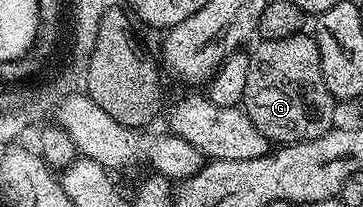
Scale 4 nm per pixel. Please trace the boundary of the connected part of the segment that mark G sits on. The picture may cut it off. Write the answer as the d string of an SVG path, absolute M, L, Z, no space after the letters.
M301 32L296 35L287 36L285 39L261 41L260 47L250 54L250 73L246 76L246 92L244 93L244 101L242 109L244 113L250 116L250 120L254 124L254 128L258 128L258 132L262 132L262 136L268 138L272 144L291 144L294 142L305 142L306 140L318 140L318 136L326 136L326 132L333 129L336 118L337 99L333 98L332 93L326 88L326 84L322 80L322 68L320 67L320 57L318 56L318 44L315 37L311 33Z

